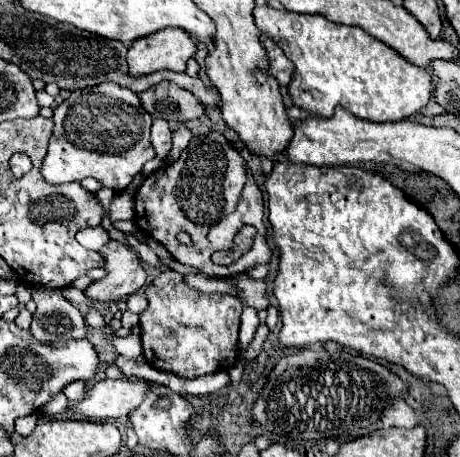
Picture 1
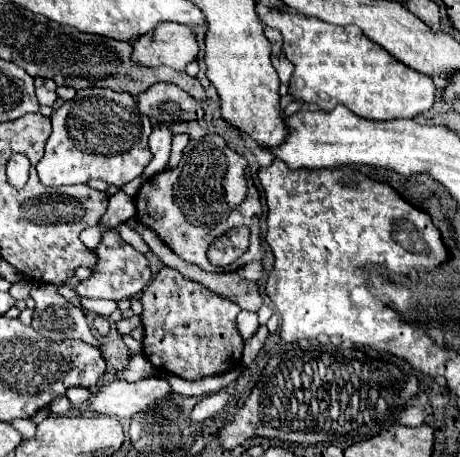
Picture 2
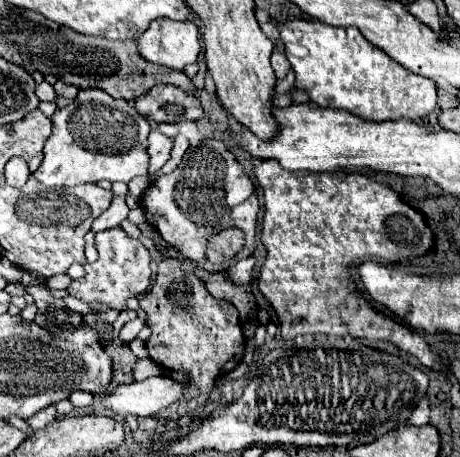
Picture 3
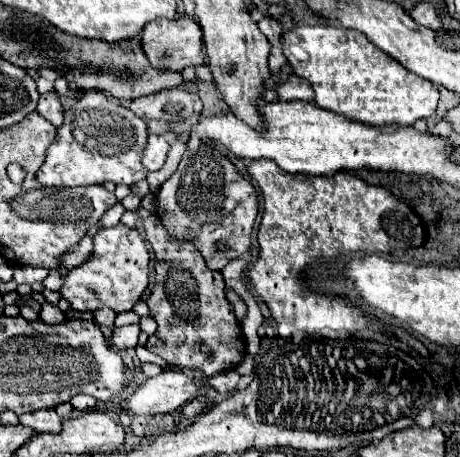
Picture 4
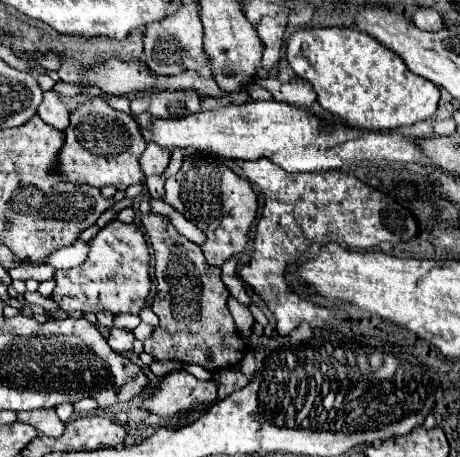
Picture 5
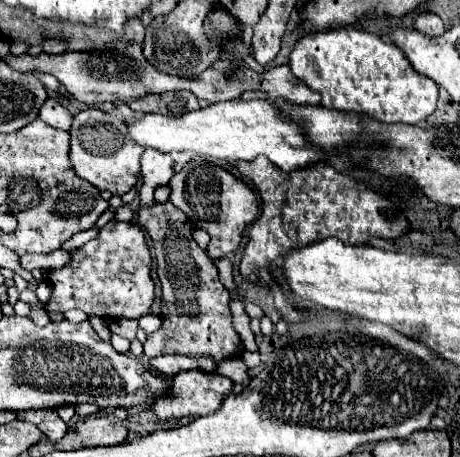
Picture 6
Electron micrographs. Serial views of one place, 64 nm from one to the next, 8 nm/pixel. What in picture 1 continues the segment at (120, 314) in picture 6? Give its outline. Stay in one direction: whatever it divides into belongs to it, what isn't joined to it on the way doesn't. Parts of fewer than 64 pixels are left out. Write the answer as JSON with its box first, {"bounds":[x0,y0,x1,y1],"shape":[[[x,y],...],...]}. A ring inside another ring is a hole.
{"bounds":[84,240,146,300],"shape":[[[108,240],[100,254],[104,256],[106,276],[94,280],[84,294],[90,300],[126,300],[130,294],[140,292],[146,284],[146,270],[142,268],[140,256],[118,240]]]}

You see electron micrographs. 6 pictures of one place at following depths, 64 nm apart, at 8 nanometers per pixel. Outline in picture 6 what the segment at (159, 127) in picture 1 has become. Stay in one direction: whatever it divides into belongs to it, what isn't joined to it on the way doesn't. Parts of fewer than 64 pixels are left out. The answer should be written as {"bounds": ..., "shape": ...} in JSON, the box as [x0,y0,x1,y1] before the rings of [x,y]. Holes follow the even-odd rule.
{"bounds":[140,148,174,204],"shape":[[[146,148],[142,154],[142,188],[140,200],[146,204],[154,202],[154,190],[166,186],[174,176],[174,160],[170,154],[162,154],[154,148]]]}

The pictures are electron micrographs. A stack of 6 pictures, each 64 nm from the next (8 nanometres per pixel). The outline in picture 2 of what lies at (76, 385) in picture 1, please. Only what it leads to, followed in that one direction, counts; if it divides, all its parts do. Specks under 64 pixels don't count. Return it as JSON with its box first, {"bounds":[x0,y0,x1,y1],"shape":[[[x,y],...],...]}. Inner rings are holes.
{"bounds":[66,388,90,406],"shape":[[[70,388],[68,392],[66,392],[66,398],[74,404],[74,406],[84,406],[88,400],[90,400],[90,390],[86,390],[86,388]]]}

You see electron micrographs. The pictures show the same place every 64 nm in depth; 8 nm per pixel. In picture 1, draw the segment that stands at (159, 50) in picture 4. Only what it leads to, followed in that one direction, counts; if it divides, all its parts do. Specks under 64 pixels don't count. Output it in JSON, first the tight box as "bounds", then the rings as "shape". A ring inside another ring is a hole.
{"bounds":[128,28,196,76],"shape":[[[162,28],[152,36],[134,40],[128,50],[130,76],[144,76],[156,70],[184,72],[186,62],[196,54],[196,44],[182,28]]]}

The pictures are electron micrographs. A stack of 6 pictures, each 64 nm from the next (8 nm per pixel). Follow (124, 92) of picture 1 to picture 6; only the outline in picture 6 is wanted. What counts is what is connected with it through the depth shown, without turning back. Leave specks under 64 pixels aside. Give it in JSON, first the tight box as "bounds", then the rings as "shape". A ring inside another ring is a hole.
{"bounds":[70,108,144,196],"shape":[[[96,108],[84,110],[74,116],[70,136],[70,158],[80,178],[88,180],[98,190],[108,190],[116,196],[122,196],[136,186],[140,174],[140,156],[144,148],[128,138],[126,124],[120,114],[102,112]]]}

